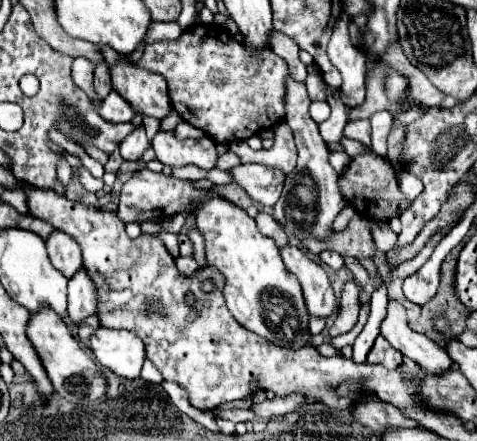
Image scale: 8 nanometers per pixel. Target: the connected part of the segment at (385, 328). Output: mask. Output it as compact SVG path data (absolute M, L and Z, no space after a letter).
M398 301L388 303L388 313L382 321L380 333L392 343L394 349L398 349L404 357L416 361L428 375L446 373L452 367L452 361L444 347L408 327L406 311Z

